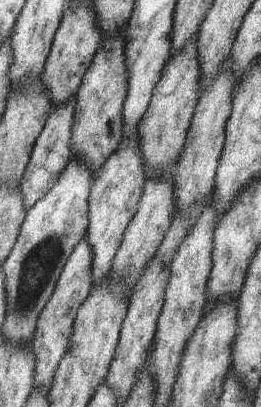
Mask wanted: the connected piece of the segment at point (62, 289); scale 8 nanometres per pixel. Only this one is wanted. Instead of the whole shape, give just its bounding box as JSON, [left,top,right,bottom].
[32,240,96,387]

